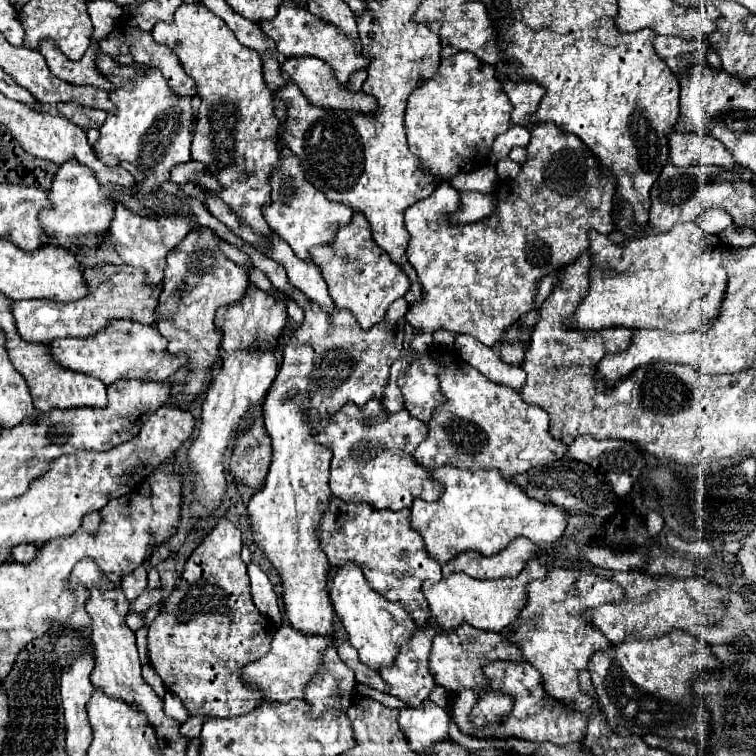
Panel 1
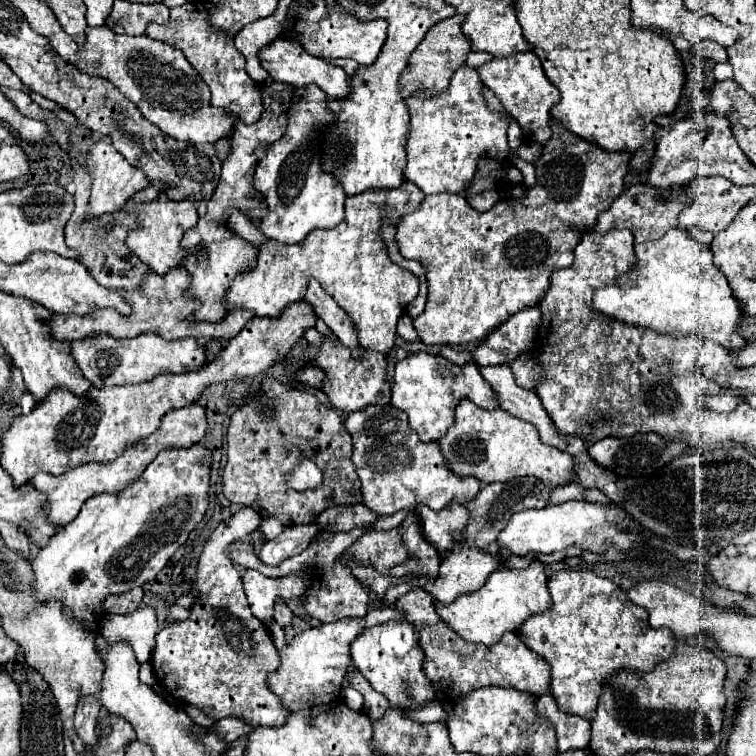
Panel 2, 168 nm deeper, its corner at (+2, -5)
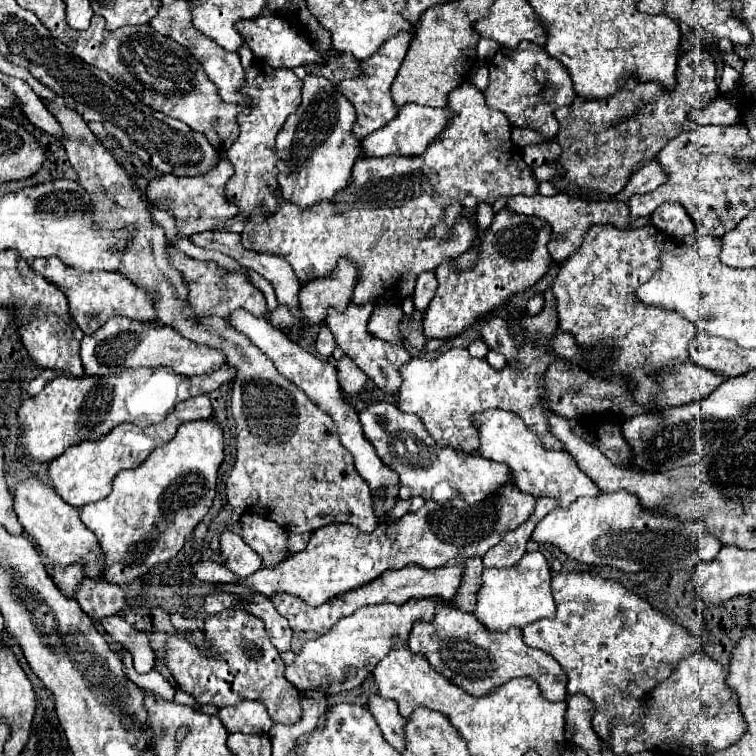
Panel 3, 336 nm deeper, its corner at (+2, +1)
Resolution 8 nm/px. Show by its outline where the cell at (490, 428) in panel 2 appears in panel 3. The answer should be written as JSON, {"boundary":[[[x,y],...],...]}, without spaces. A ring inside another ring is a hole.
{"boundary":[[[492,409],[490,413],[480,413],[474,419],[480,429],[480,457],[506,463],[512,469],[514,481],[522,493],[530,493],[534,497],[554,497],[560,507],[570,507],[570,503],[574,503],[580,495],[600,495],[598,485],[578,469],[570,453],[546,451],[540,441],[536,441],[536,433],[532,433],[518,415]]]}

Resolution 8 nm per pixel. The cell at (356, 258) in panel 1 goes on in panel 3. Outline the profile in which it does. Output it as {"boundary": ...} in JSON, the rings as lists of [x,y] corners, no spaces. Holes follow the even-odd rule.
{"boundary":[[[472,83],[458,85],[450,97],[448,105],[452,111],[452,119],[446,123],[440,137],[428,145],[426,153],[420,157],[358,157],[352,167],[352,177],[346,189],[334,195],[332,201],[320,201],[318,205],[312,205],[308,209],[300,209],[298,205],[286,201],[280,191],[276,191],[278,209],[274,213],[264,213],[256,209],[252,213],[252,219],[248,221],[242,233],[247,233],[254,251],[278,255],[286,259],[296,277],[300,277],[300,283],[312,281],[316,277],[326,277],[338,263],[338,259],[346,257],[360,267],[360,277],[354,289],[354,303],[372,301],[374,305],[382,303],[392,295],[392,291],[402,281],[404,297],[408,297],[414,291],[416,279],[424,271],[436,271],[436,267],[446,259],[456,259],[460,253],[466,253],[476,239],[476,209],[480,203],[494,205],[500,197],[512,197],[512,195],[536,195],[538,193],[538,181],[534,179],[534,169],[524,163],[522,153],[518,149],[512,149],[510,141],[510,121],[504,117],[504,113],[496,109],[488,109],[484,103],[484,95],[478,87]],[[452,203],[460,203],[466,217],[458,219],[452,225],[448,239],[434,239],[428,237],[428,233],[442,221],[446,207]]]}

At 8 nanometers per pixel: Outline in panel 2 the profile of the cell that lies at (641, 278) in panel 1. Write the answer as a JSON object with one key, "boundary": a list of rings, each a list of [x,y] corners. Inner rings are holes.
{"boundary":[[[676,227],[676,229],[670,229],[664,237],[656,241],[640,243],[636,253],[638,253],[638,261],[626,273],[620,273],[614,283],[604,285],[594,291],[592,309],[596,313],[608,315],[626,325],[652,329],[660,335],[670,335],[670,337],[696,335],[702,341],[714,341],[726,349],[744,345],[744,339],[740,339],[738,335],[740,307],[732,295],[726,275],[720,269],[716,269],[710,247],[692,239],[684,227]]]}

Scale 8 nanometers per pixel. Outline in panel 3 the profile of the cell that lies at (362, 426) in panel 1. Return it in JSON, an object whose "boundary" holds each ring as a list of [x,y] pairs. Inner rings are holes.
{"boundary":[[[370,403],[364,411],[360,411],[360,423],[366,439],[376,447],[378,457],[400,475],[398,499],[422,497],[446,503],[454,497],[456,491],[462,501],[474,505],[494,495],[502,485],[514,485],[512,473],[504,463],[482,457],[460,457],[460,453],[454,449],[440,447],[416,415],[402,413],[392,403]]]}

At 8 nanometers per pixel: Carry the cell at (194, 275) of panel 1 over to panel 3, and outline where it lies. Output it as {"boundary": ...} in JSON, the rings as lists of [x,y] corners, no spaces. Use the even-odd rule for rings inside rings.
{"boundary":[[[252,63],[244,69],[244,85],[240,87],[240,93],[248,95],[252,99],[252,111],[248,115],[238,115],[240,123],[240,137],[238,141],[228,149],[228,159],[234,165],[234,175],[230,177],[226,185],[226,197],[238,205],[242,211],[238,217],[228,221],[228,231],[242,231],[244,223],[250,219],[252,211],[262,207],[270,207],[276,201],[276,189],[278,189],[278,167],[276,167],[276,153],[272,145],[276,143],[276,135],[282,129],[288,115],[292,115],[300,105],[300,91],[302,91],[302,79],[294,75],[292,69],[272,69],[260,63]]]}

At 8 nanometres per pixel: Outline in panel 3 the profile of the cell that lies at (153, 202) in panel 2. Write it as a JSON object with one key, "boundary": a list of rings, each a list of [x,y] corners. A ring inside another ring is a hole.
{"boundary":[[[218,155],[216,165],[206,173],[200,173],[200,175],[194,175],[194,177],[160,175],[156,179],[150,179],[146,195],[148,195],[148,199],[152,201],[154,207],[170,211],[170,215],[178,223],[180,237],[190,237],[192,233],[198,233],[198,231],[222,227],[222,225],[226,225],[226,221],[230,221],[230,219],[234,219],[238,215],[238,211],[236,211],[238,207],[234,203],[230,203],[226,199],[226,193],[224,193],[226,183],[232,177],[232,173],[234,173],[232,163],[224,155]],[[162,197],[170,199],[170,205],[162,205],[160,203]]]}

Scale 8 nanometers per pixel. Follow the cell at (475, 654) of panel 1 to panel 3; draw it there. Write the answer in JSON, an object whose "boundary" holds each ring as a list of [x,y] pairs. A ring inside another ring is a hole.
{"boundary":[[[438,603],[436,617],[430,623],[416,623],[408,647],[412,653],[422,653],[430,665],[444,675],[448,681],[470,693],[472,697],[490,695],[496,687],[508,683],[516,677],[534,679],[548,701],[564,701],[566,699],[566,675],[560,663],[554,661],[544,651],[532,649],[522,641],[522,629],[510,627],[504,633],[496,633],[486,629],[480,621],[476,621],[470,613],[460,613],[458,609],[450,609],[444,603]]]}

